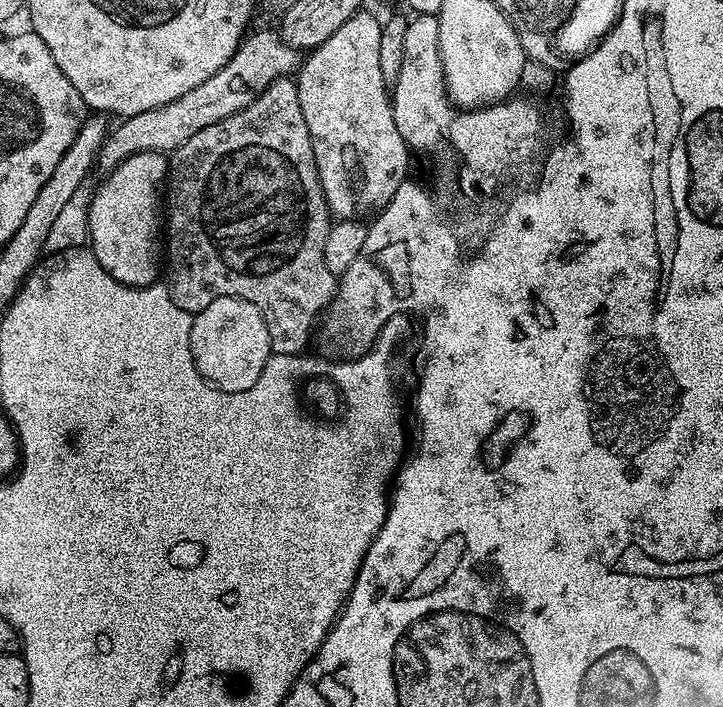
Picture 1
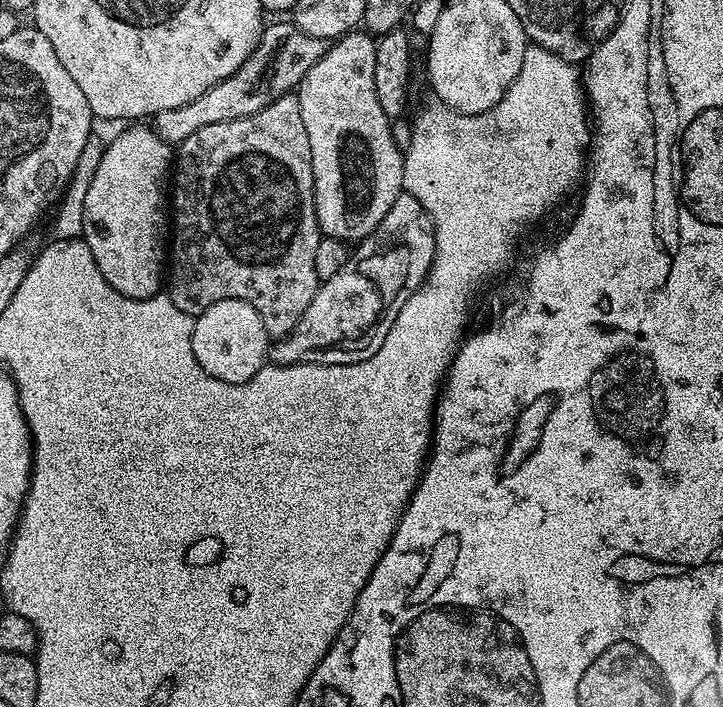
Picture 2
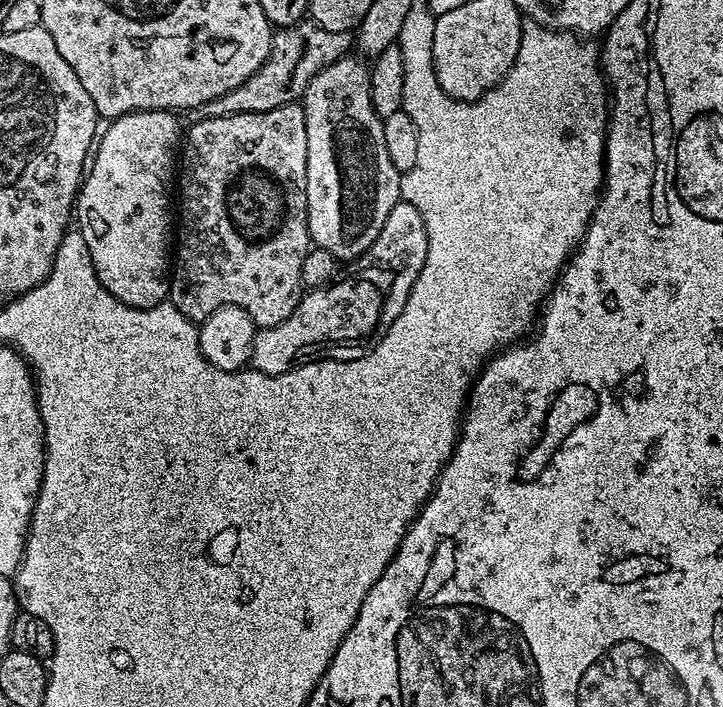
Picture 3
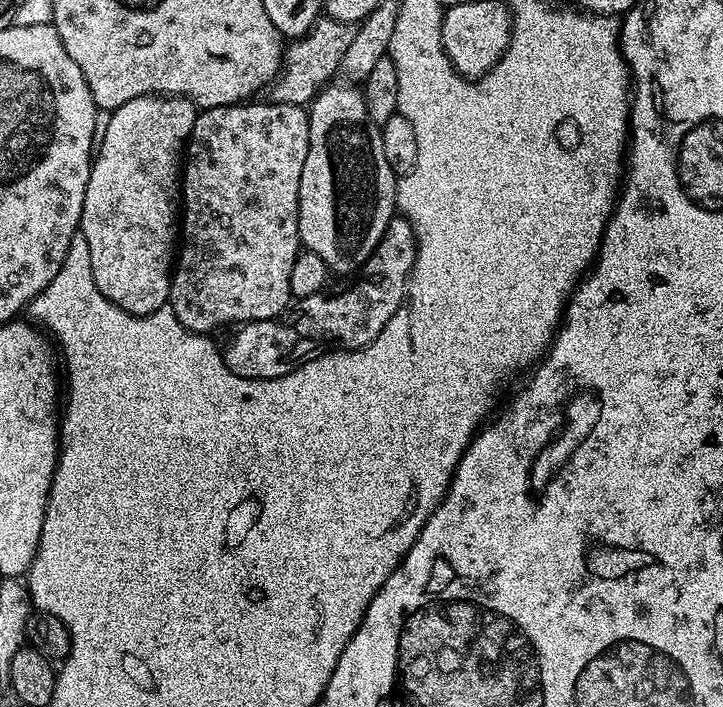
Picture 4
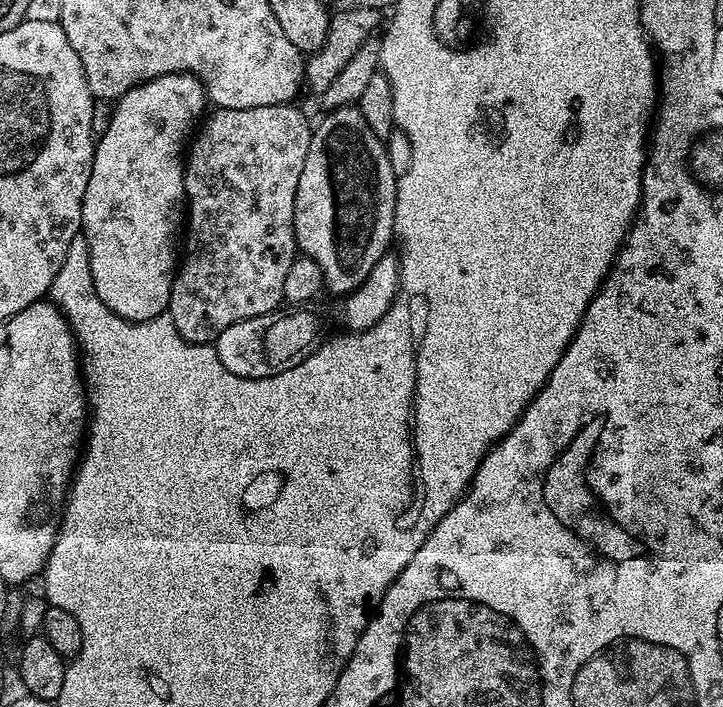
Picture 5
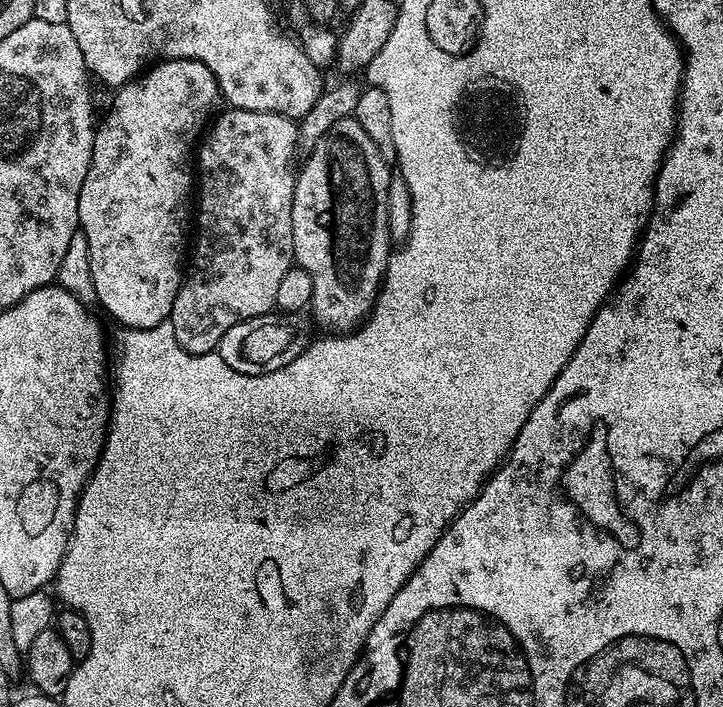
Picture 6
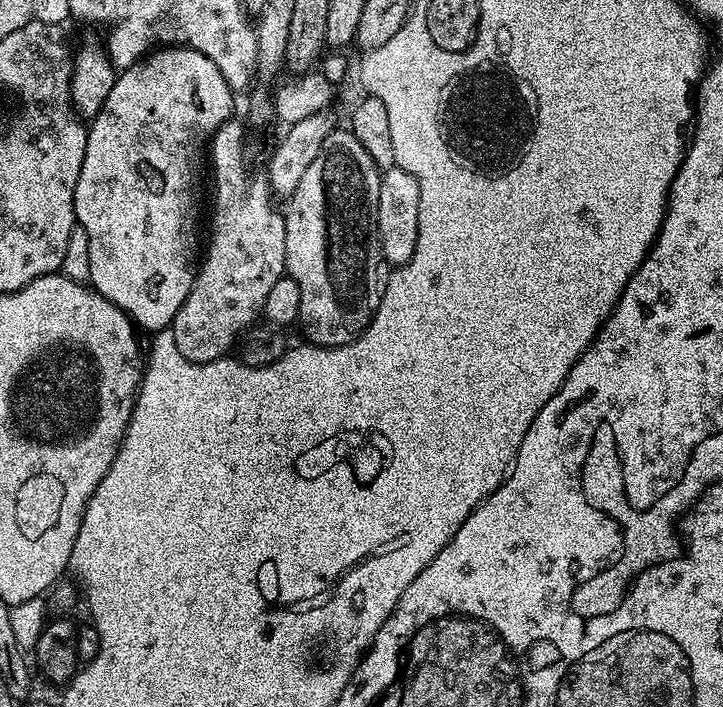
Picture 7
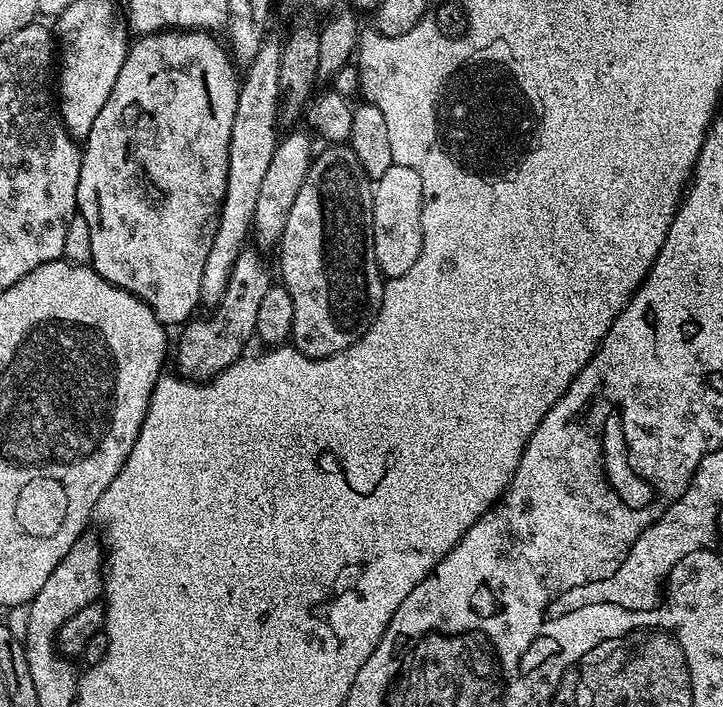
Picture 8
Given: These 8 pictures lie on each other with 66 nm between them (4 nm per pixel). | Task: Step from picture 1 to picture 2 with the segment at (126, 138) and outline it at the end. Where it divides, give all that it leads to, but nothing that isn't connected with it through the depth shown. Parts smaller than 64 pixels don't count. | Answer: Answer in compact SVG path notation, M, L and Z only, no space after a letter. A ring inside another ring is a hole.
M269 23L260 33L260 41L256 43L250 58L246 58L246 62L242 62L242 66L238 66L238 70L234 70L230 78L218 82L218 86L210 86L206 94L194 98L194 102L186 102L186 106L174 106L174 110L156 113L156 132L167 144L178 146L183 140L190 138L190 134L202 130L202 126L214 126L214 122L258 114L258 110L270 106L270 102L295 93L306 78L310 66L314 66L314 62L322 58L325 47L325 41L306 34L295 23Z

